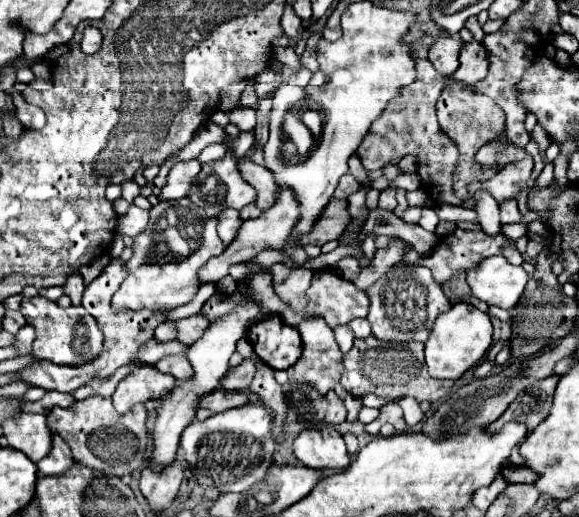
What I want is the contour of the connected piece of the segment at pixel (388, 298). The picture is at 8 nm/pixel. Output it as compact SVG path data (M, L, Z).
M404 263L404 267L390 267L384 277L366 289L366 295L370 299L368 321L372 335L382 341L426 341L436 317L452 307L430 269L422 265Z

